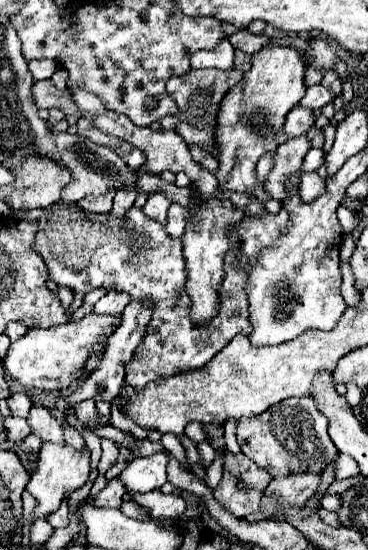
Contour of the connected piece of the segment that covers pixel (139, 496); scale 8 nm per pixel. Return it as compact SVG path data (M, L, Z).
M127 491L127 493L131 495L133 501L145 507L153 519L177 519L187 509L185 499L179 495L165 495L161 491L151 491L151 493Z

